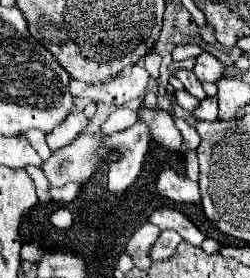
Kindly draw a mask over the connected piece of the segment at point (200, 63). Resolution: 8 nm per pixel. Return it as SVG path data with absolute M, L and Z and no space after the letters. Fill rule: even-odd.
M201 53L197 57L197 63L195 63L193 71L195 71L195 75L199 77L202 83L207 81L215 82L223 77L221 63L213 55L209 55L209 53Z

